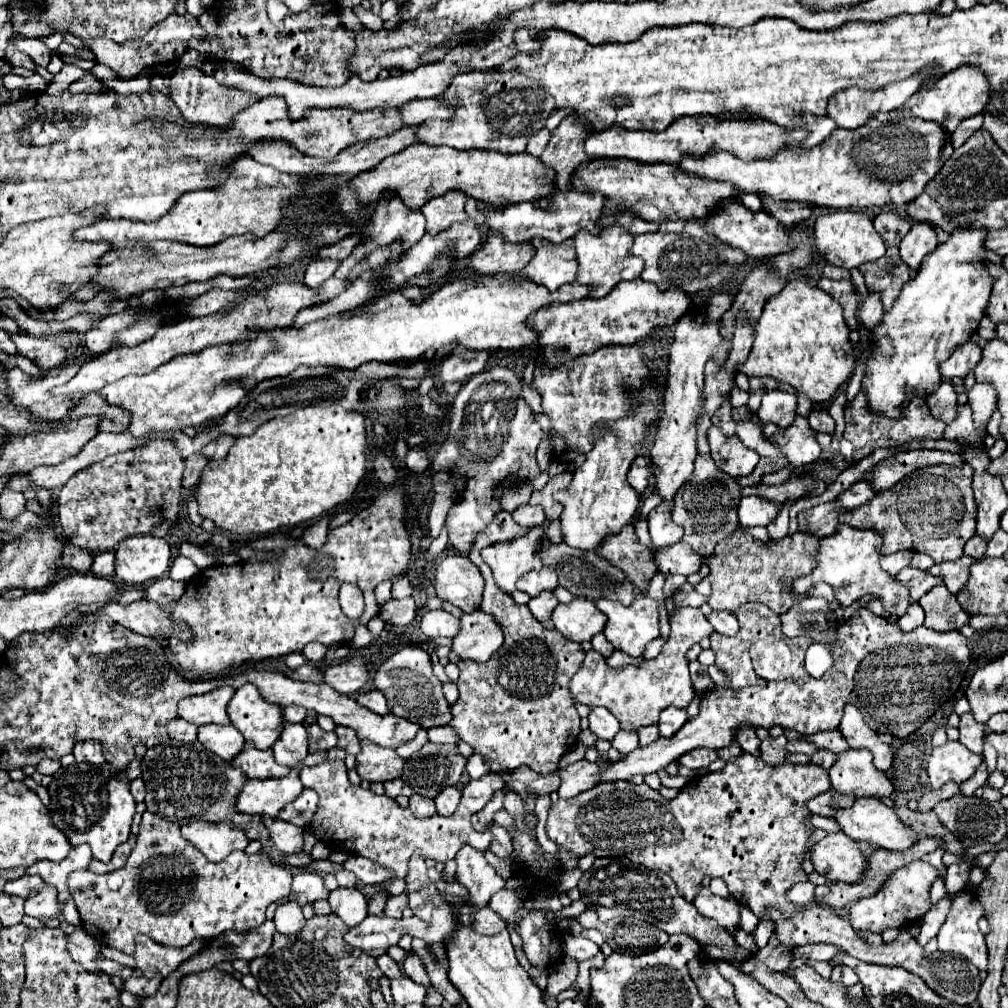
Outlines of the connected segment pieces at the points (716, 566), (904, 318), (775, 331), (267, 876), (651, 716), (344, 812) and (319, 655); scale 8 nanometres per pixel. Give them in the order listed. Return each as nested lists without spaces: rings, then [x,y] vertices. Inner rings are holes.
[[[739,527],[735,535],[723,539],[715,547],[715,553],[709,557],[703,557],[703,563],[709,565],[709,581],[711,581],[711,597],[709,605],[711,609],[719,611],[735,611],[735,607],[741,607],[749,601],[765,603],[771,611],[777,615],[787,613],[789,607],[793,607],[797,601],[793,599],[793,581],[801,576],[810,574],[817,566],[815,555],[819,547],[819,539],[807,537],[805,533],[797,531],[793,535],[787,535],[779,541],[761,541],[747,533],[747,529]],[[781,581],[787,581],[787,587],[781,585]]]
[[[957,229],[951,233],[949,241],[927,255],[917,277],[903,285],[893,307],[873,329],[875,347],[865,363],[865,377],[861,381],[861,391],[867,395],[871,411],[899,419],[907,391],[925,397],[939,389],[939,365],[975,333],[991,295],[983,241],[985,231]]]
[[[791,281],[789,285],[783,287],[779,295],[771,297],[765,303],[763,315],[755,325],[753,349],[749,353],[747,363],[739,367],[739,371],[745,373],[747,377],[769,375],[781,383],[789,383],[791,387],[795,387],[795,391],[803,393],[813,405],[825,405],[847,383],[847,379],[855,369],[855,353],[853,353],[853,343],[849,341],[849,333],[851,331],[845,325],[843,309],[833,297],[803,281]]]
[[[145,813],[141,821],[141,831],[137,835],[137,845],[121,869],[105,875],[77,869],[69,875],[67,885],[77,905],[83,929],[101,945],[133,955],[135,935],[149,935],[161,945],[185,947],[197,937],[217,939],[231,929],[249,931],[265,921],[265,909],[271,903],[289,897],[291,877],[293,873],[289,865],[279,865],[279,861],[261,851],[255,855],[235,851],[225,861],[211,863],[209,859],[203,859],[203,855],[199,855],[199,851],[195,851],[195,847],[191,847],[191,843],[181,837],[177,823],[153,813]]]
[[[693,607],[675,609],[673,615],[669,617],[669,625],[671,625],[671,635],[663,645],[661,653],[651,661],[643,661],[641,665],[611,669],[597,651],[589,651],[581,669],[571,679],[573,699],[589,707],[599,705],[609,709],[619,719],[621,729],[625,731],[637,731],[645,725],[657,723],[659,713],[669,705],[685,709],[695,697],[695,689],[691,693],[693,683],[689,679],[685,653],[691,649],[691,645],[699,643],[703,637],[711,637],[715,629],[711,627],[711,623],[707,623],[705,615]]]
[[[329,759],[313,767],[301,769],[301,781],[305,787],[315,789],[319,795],[319,809],[311,819],[311,831],[317,839],[329,841],[331,849],[355,853],[369,857],[371,861],[393,869],[397,877],[407,875],[407,863],[415,849],[421,851],[423,857],[433,861],[449,861],[455,859],[457,851],[463,845],[471,845],[473,849],[487,851],[491,845],[491,831],[477,833],[471,827],[471,815],[481,811],[481,807],[491,799],[493,791],[503,789],[503,779],[497,773],[489,773],[483,779],[473,779],[469,785],[463,787],[463,797],[459,809],[451,817],[433,815],[427,819],[417,819],[411,815],[409,809],[397,805],[395,799],[387,795],[375,795],[370,789],[363,789],[361,785],[351,785],[347,779],[345,763],[339,759]]]
[[[307,643],[303,649],[305,659],[311,663],[321,663],[325,659],[325,653],[327,653],[327,645],[321,643]]]

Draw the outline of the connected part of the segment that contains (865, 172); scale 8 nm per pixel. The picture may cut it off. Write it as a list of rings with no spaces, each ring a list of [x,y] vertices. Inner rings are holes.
[[[871,119],[867,127],[861,127],[857,131],[847,131],[839,127],[823,143],[799,155],[779,153],[775,159],[769,159],[769,161],[765,159],[743,161],[727,151],[713,151],[711,155],[703,155],[699,159],[687,155],[679,161],[679,167],[687,173],[693,173],[705,179],[729,181],[735,187],[739,187],[739,191],[743,193],[767,195],[767,197],[773,197],[775,201],[799,201],[799,203],[831,207],[831,209],[867,209],[867,207],[883,207],[887,203],[905,205],[911,199],[919,197],[925,185],[937,175],[941,167],[941,149],[947,143],[951,143],[949,131],[941,127],[939,123],[931,123],[923,119],[881,123],[877,119]]]

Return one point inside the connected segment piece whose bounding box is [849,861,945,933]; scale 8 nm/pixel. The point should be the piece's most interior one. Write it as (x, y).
(905, 897)

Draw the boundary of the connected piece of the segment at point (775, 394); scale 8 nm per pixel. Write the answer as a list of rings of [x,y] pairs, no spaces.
[[[769,391],[763,395],[763,403],[759,409],[761,423],[775,423],[781,429],[787,429],[795,419],[797,395],[785,391]]]

